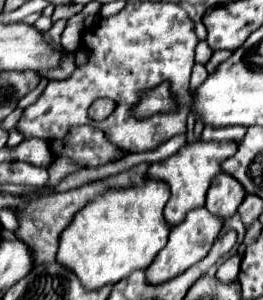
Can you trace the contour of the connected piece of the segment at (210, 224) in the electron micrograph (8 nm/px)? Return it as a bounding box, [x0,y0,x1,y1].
[147,206,223,284]

